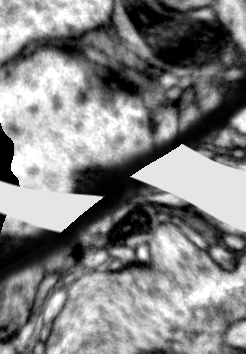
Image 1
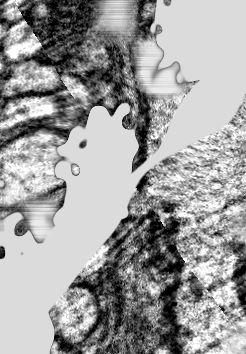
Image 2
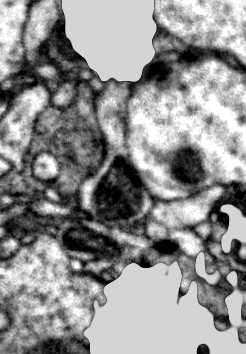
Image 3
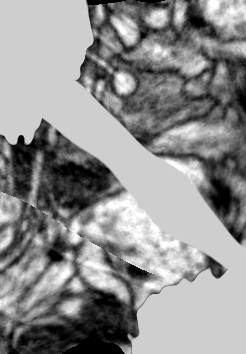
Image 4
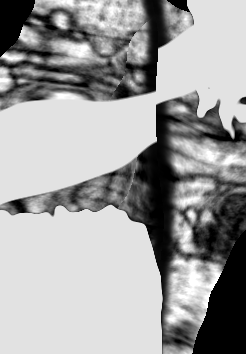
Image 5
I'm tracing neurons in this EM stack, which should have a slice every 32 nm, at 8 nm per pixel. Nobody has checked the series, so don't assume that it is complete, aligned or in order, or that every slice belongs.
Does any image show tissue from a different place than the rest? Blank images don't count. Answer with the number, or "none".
2

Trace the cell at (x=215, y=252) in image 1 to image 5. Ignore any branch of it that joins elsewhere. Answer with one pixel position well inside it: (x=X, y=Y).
(x=61, y=22)

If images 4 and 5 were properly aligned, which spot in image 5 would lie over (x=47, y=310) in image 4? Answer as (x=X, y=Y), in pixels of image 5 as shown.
(x=209, y=201)

